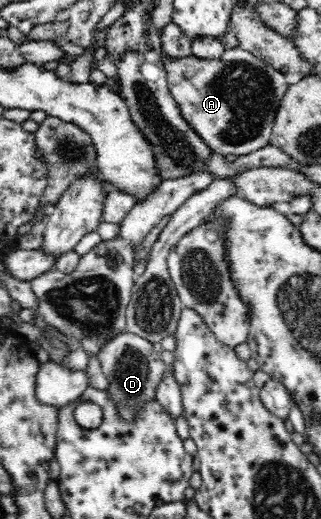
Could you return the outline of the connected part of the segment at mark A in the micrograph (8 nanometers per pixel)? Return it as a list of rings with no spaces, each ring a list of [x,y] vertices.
[[[228,49],[218,60],[192,55],[172,60],[163,53],[167,84],[185,121],[196,130],[198,137],[220,155],[248,155],[269,144],[275,116],[288,81],[282,71],[262,59],[242,50]]]

